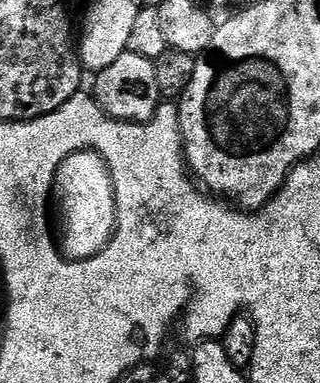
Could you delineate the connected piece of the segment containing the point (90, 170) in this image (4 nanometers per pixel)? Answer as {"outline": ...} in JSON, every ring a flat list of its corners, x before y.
{"outline":[[94,150,74,151,58,166,52,198,60,254,68,260,88,260,101,253,116,229,115,186,106,158]]}

